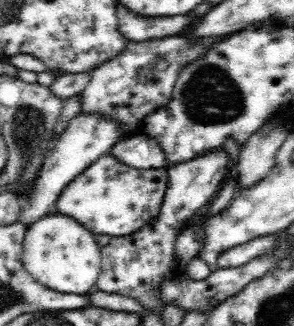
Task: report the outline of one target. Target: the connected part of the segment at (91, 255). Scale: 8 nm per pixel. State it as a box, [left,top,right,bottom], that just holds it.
[20,212,102,295]

